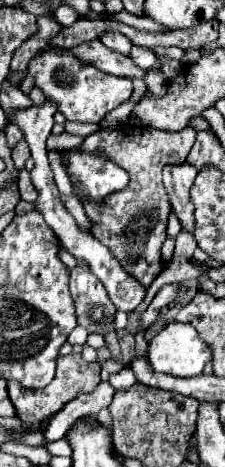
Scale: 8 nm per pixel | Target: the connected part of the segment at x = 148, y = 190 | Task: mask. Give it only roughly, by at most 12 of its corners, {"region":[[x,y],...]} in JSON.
{"region":[[98,130],[130,174],[102,204],[92,234],[144,288],[166,268],[170,202],[162,166],[184,162],[196,130]]}

